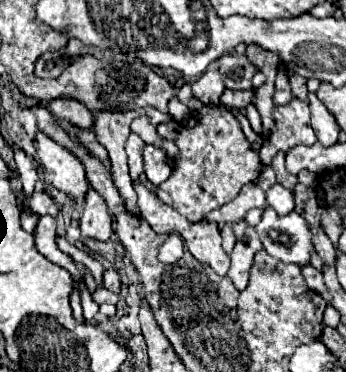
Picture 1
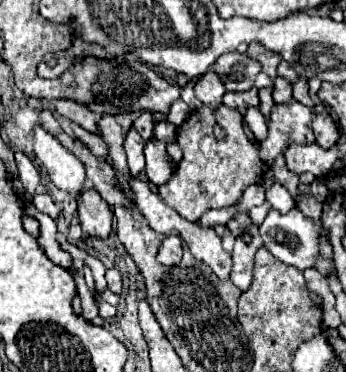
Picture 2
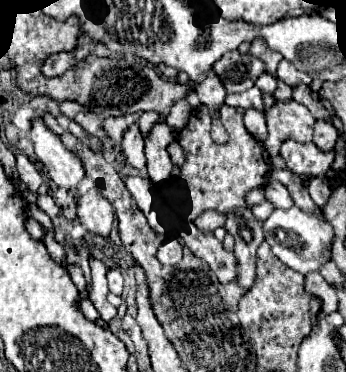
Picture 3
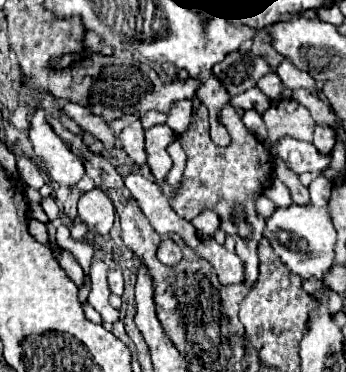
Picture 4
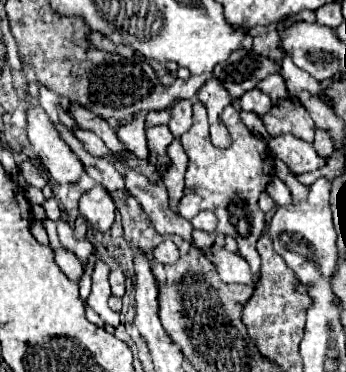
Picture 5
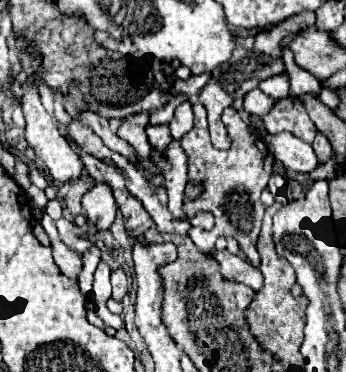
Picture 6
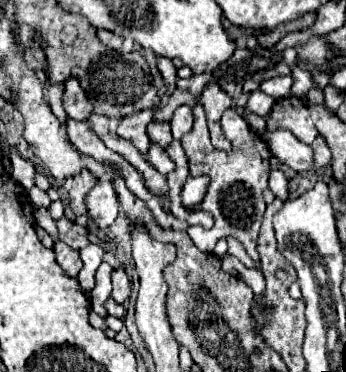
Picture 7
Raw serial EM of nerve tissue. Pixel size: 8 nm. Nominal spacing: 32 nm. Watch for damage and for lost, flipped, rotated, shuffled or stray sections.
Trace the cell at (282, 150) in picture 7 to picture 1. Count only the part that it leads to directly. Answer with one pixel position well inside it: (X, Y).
(319, 160)

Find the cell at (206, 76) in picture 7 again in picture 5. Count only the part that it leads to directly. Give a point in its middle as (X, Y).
(59, 49)

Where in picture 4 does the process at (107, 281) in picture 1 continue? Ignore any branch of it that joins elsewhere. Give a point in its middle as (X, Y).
(117, 282)

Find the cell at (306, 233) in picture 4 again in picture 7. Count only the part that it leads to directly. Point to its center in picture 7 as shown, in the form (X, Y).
(306, 229)

